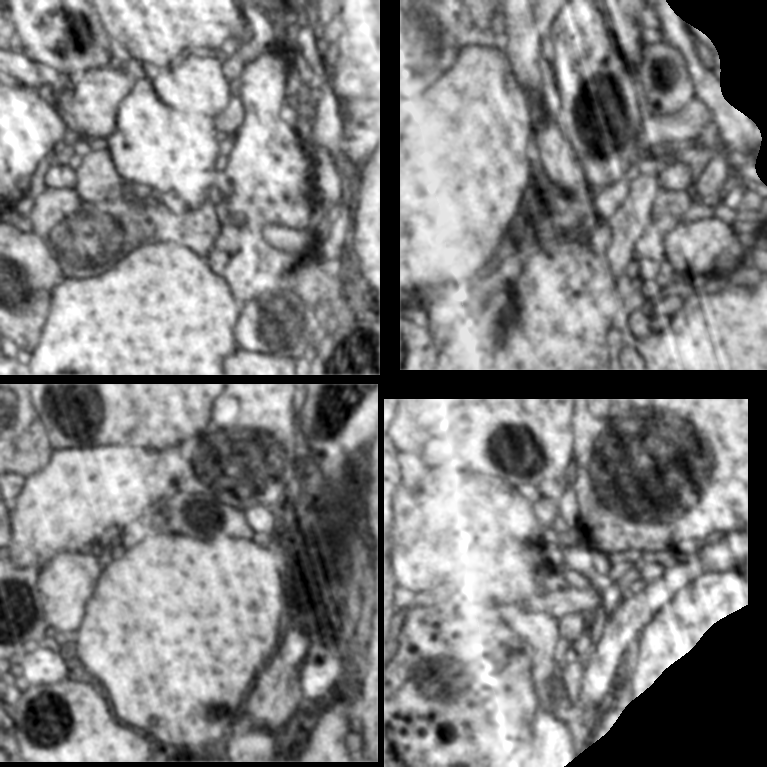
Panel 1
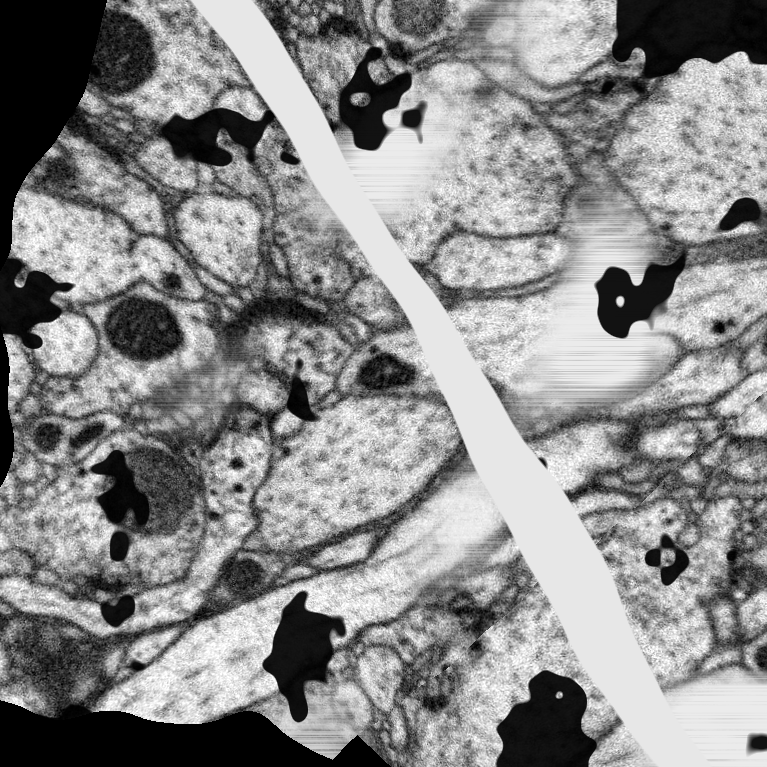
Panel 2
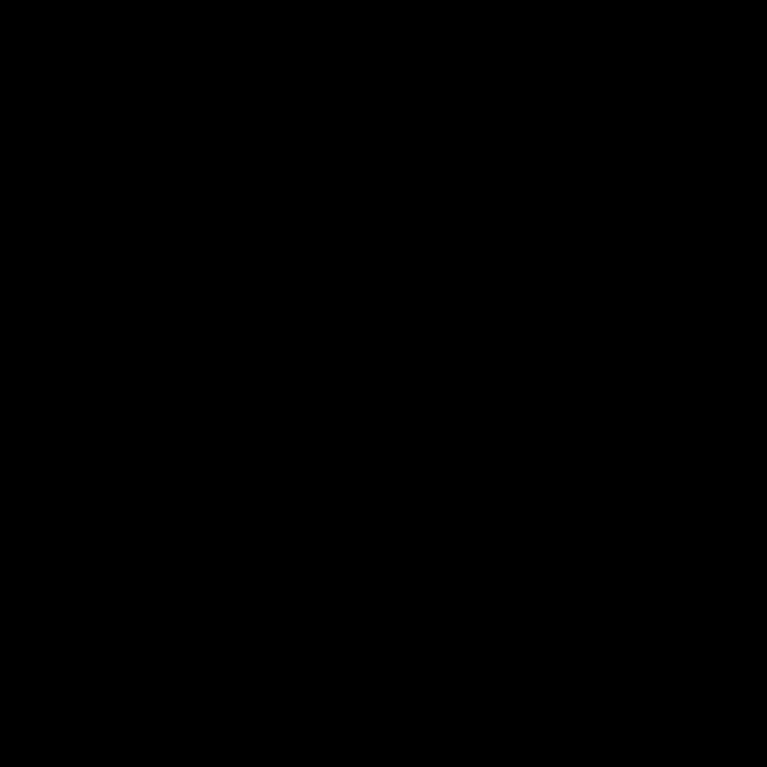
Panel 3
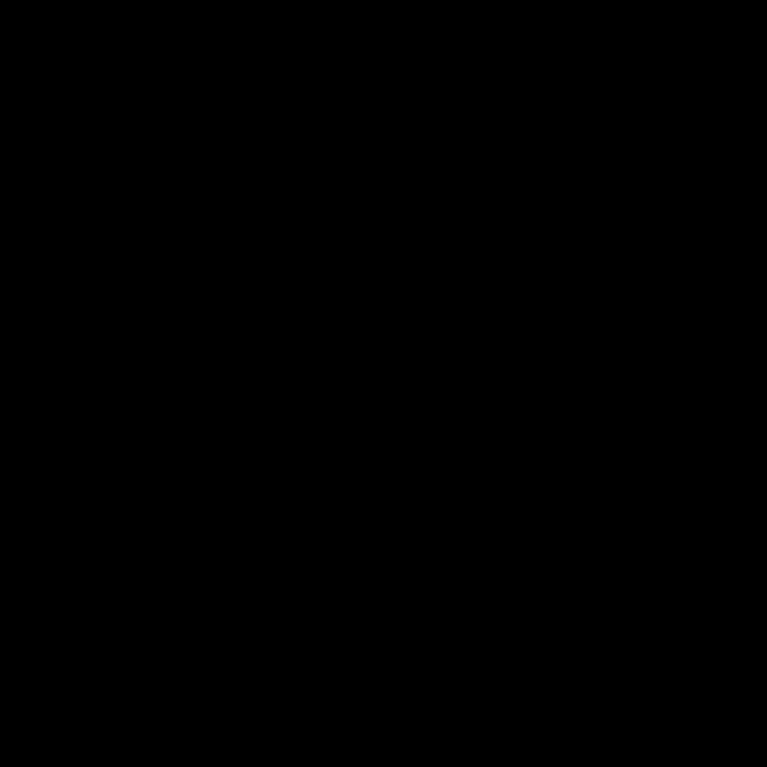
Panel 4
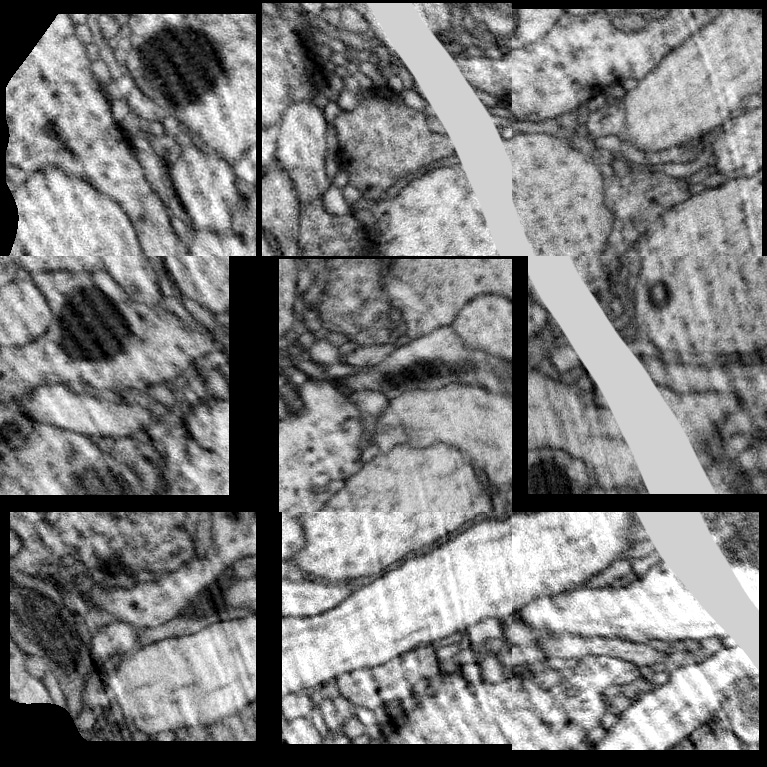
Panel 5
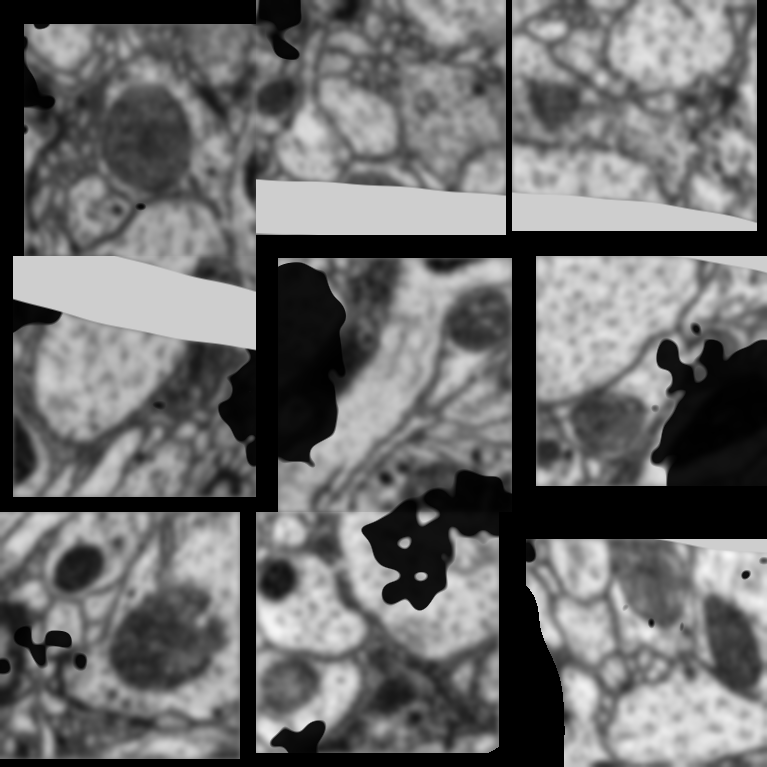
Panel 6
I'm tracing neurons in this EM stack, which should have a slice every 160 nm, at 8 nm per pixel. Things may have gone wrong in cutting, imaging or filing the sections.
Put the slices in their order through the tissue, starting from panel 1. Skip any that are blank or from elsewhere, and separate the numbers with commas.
1, 6, 2, 5

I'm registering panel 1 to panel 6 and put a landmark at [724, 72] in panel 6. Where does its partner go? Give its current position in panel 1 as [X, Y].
[214, 113]

